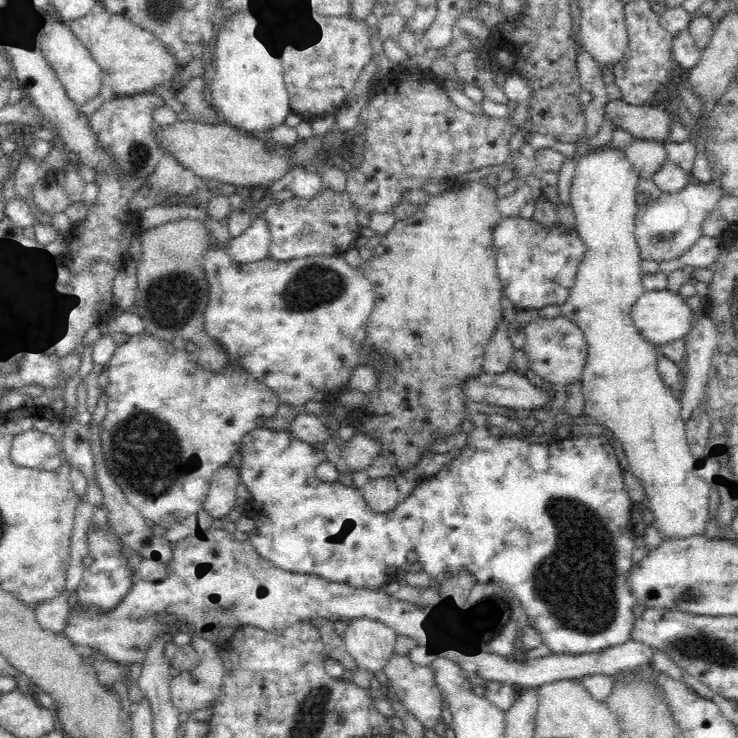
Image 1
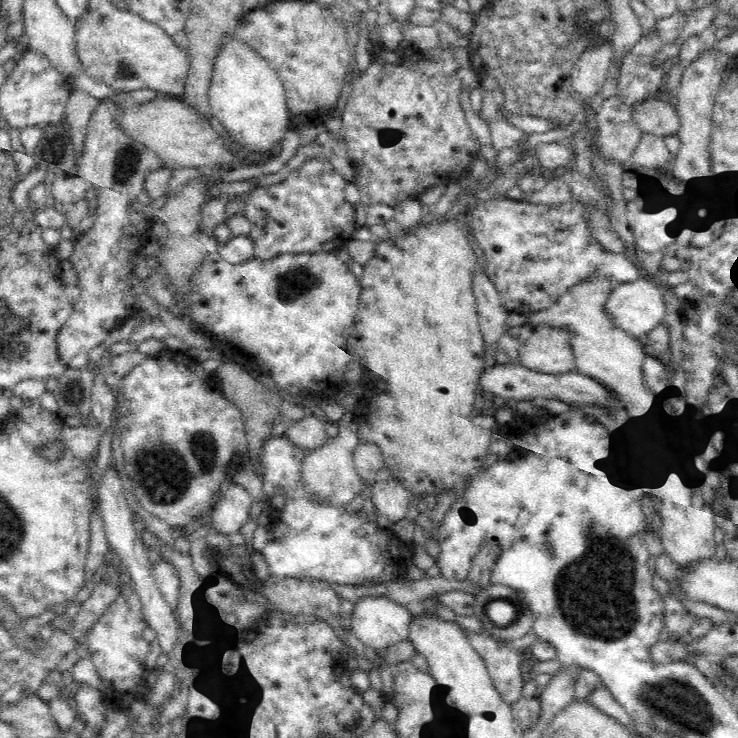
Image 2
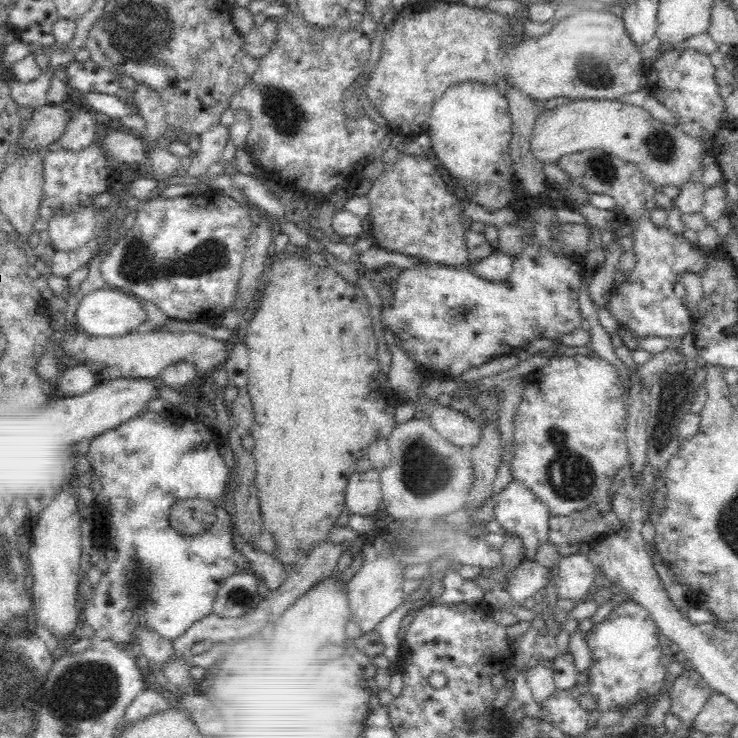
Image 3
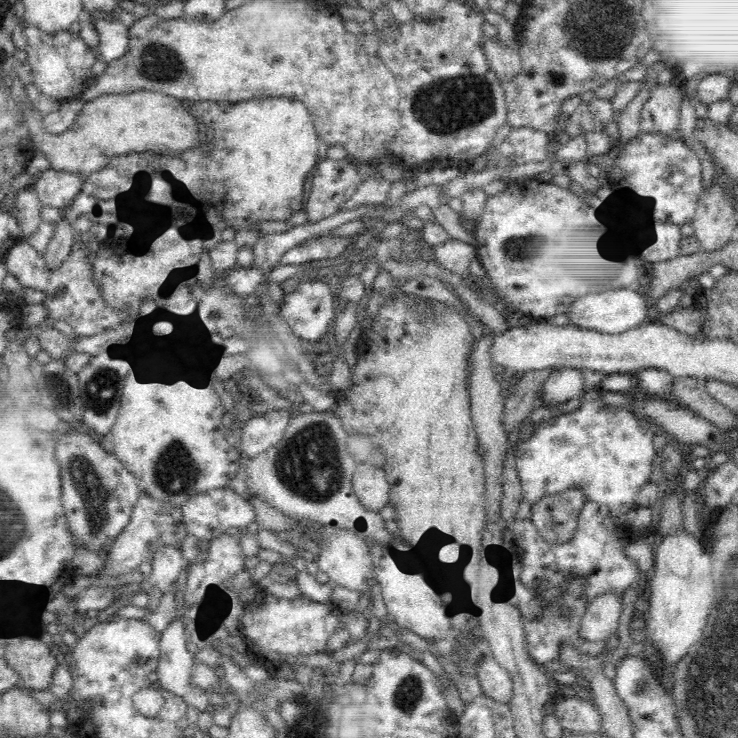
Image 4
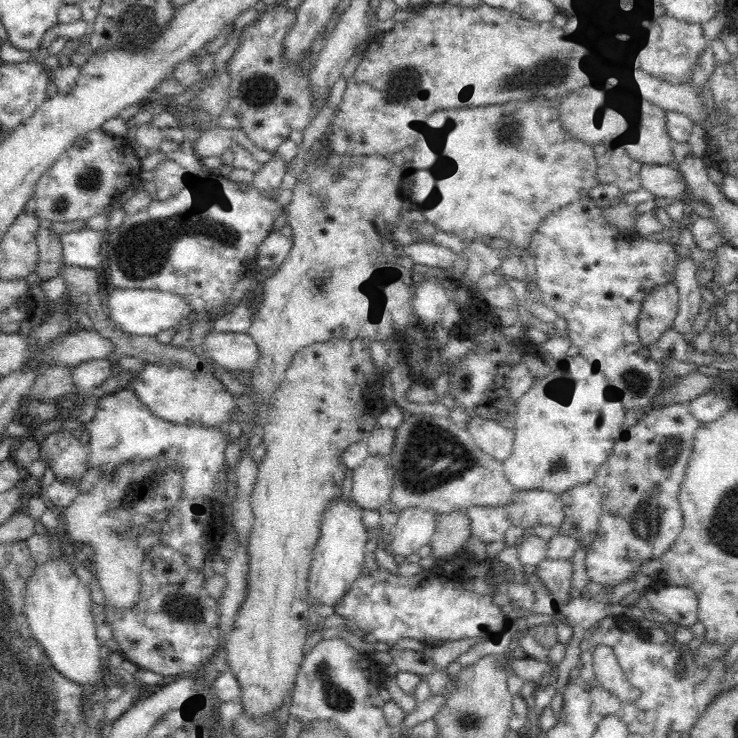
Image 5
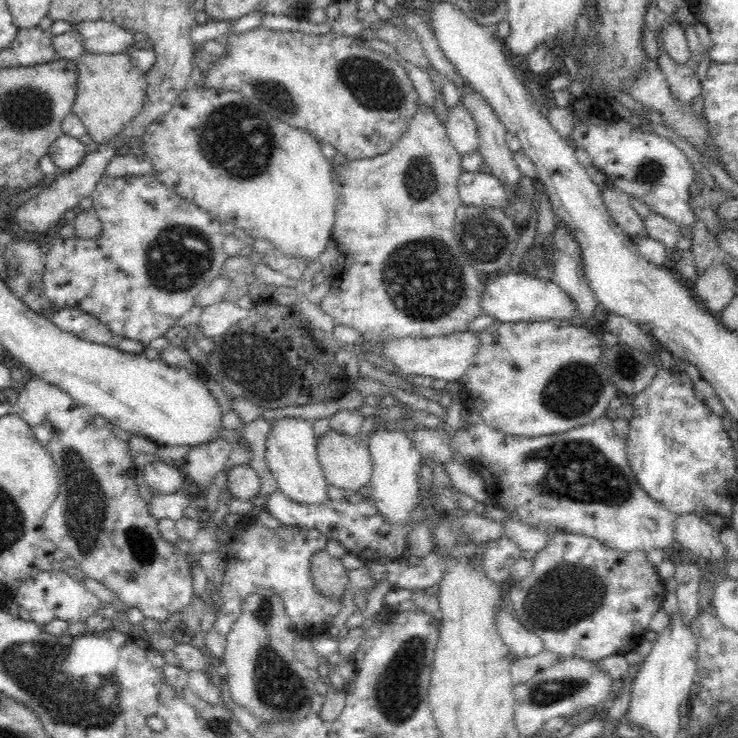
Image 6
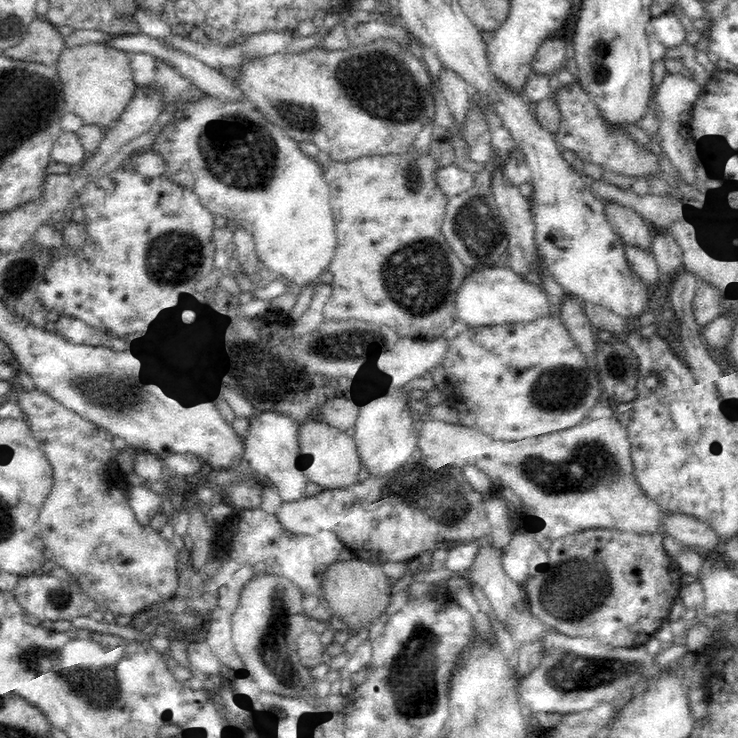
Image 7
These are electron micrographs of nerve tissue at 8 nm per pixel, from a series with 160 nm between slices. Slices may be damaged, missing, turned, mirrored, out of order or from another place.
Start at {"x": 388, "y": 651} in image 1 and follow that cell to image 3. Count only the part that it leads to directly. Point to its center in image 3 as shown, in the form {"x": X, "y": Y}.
{"x": 375, "y": 590}

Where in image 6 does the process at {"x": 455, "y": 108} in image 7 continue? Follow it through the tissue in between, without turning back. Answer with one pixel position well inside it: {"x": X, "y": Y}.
{"x": 462, "y": 132}

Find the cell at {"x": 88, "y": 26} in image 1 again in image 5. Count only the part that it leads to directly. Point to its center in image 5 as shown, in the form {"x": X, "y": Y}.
{"x": 446, "y": 56}

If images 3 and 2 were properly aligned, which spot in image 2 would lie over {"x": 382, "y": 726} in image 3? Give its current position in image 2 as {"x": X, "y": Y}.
{"x": 366, "y": 732}

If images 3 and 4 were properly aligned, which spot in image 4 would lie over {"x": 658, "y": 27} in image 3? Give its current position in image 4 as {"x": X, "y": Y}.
{"x": 79, "y": 27}

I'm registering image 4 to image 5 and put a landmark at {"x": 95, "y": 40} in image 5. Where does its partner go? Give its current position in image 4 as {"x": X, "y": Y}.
{"x": 642, "y": 40}

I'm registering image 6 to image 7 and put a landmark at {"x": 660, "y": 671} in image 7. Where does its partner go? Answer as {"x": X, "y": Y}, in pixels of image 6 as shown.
{"x": 652, "y": 674}

